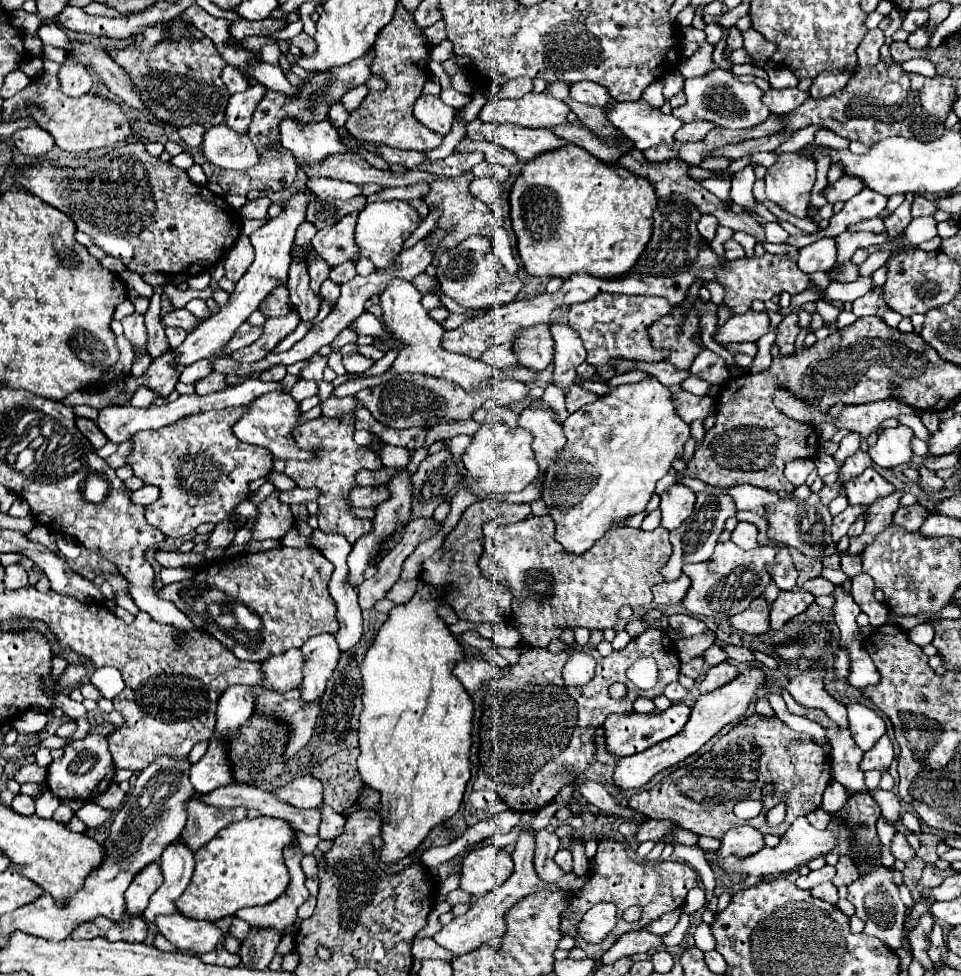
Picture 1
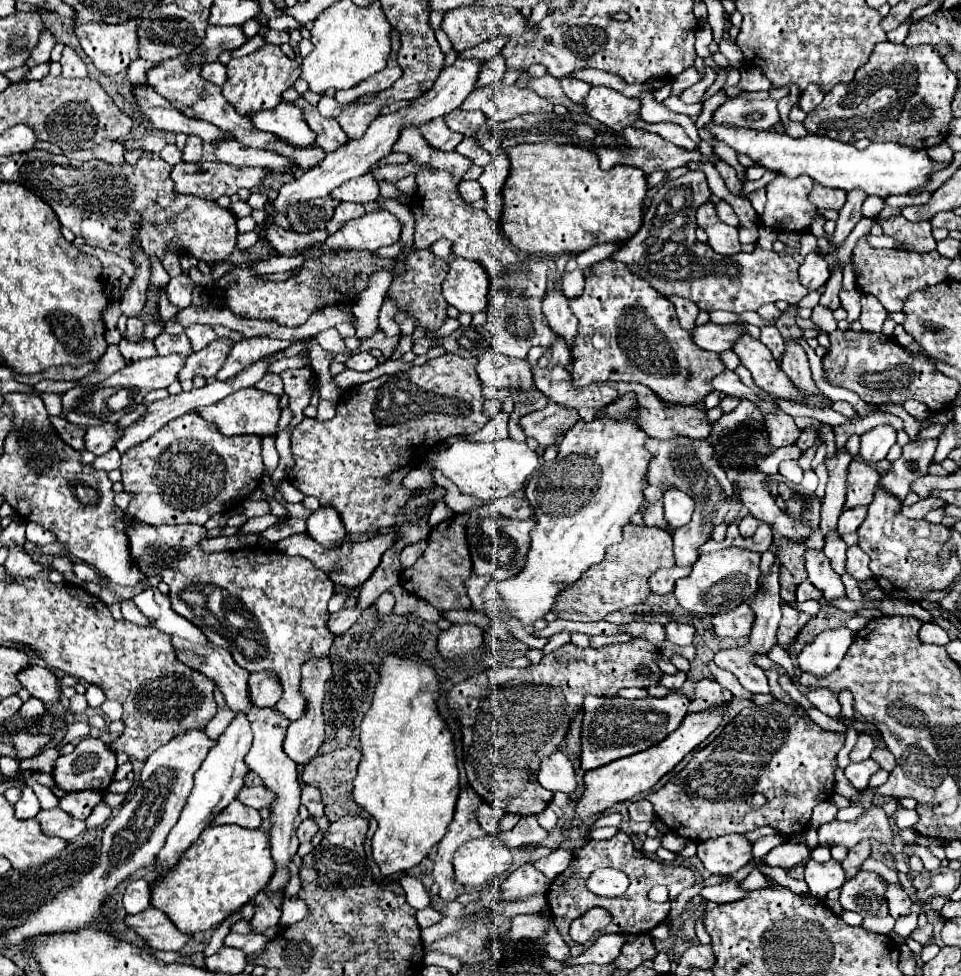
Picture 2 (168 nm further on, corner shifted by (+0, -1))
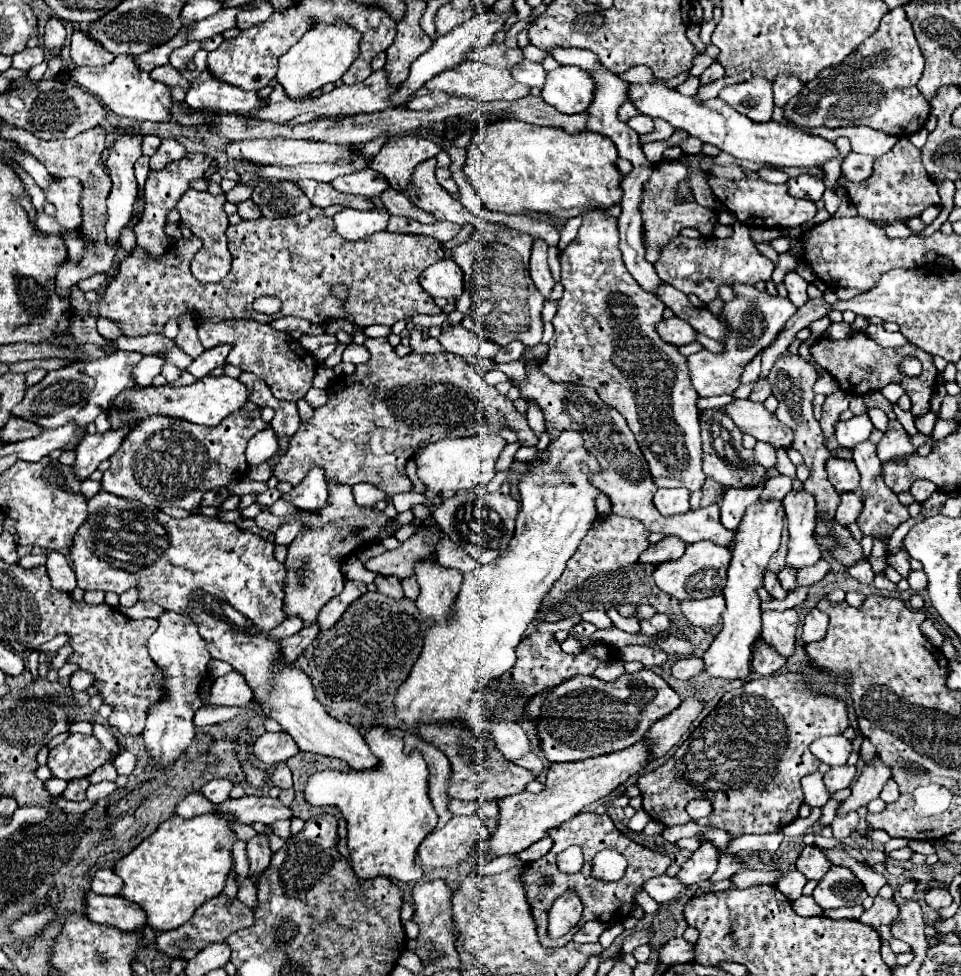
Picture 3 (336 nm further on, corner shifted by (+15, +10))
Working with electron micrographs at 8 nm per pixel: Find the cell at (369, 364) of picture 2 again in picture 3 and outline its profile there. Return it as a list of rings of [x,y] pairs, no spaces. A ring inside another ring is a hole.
[[[348,344],[344,348],[342,354],[342,362],[352,362],[352,364],[366,364],[370,360],[370,352],[366,350],[366,346],[358,346],[358,344]]]

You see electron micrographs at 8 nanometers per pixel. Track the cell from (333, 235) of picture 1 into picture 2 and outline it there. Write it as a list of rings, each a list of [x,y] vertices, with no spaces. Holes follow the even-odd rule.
[[[339,203],[339,207],[335,209],[331,221],[327,223],[327,233],[333,235],[335,231],[339,231],[339,227],[343,223],[347,223],[347,221],[351,221],[355,217],[361,217],[363,213],[365,213],[365,209],[359,203]]]

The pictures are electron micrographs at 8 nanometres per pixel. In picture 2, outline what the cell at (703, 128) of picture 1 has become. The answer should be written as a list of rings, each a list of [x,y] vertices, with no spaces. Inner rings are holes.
[[[641,121],[641,123],[637,123],[635,127],[645,129],[645,131],[653,131],[653,133],[661,135],[663,139],[667,139],[667,141],[671,141],[673,145],[679,145],[679,147],[687,147],[687,149],[695,149],[695,147],[697,147],[697,145],[689,139],[689,135],[687,135],[679,125],[675,125],[675,123],[645,123],[645,121]]]

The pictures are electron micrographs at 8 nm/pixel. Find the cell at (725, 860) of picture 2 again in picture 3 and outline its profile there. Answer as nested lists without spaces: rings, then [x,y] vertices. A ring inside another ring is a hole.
[[[702,842],[700,848],[680,866],[676,878],[684,886],[694,886],[700,884],[702,880],[708,880],[716,870],[716,866],[718,866],[718,850],[712,844]]]

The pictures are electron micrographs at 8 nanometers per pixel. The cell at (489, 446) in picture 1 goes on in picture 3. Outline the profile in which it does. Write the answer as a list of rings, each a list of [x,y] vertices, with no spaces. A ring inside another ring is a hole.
[[[472,436],[472,438],[446,438],[428,444],[416,456],[418,478],[426,490],[434,494],[470,490],[474,486],[486,486],[496,474],[496,458],[504,450],[506,442],[500,436]]]

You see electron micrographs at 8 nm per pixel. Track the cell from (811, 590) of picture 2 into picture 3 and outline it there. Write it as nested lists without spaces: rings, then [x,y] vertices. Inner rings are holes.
[[[788,566],[788,568],[780,570],[780,572],[778,572],[778,580],[780,580],[782,588],[790,590],[790,588],[796,584],[796,570],[794,570],[792,566]]]

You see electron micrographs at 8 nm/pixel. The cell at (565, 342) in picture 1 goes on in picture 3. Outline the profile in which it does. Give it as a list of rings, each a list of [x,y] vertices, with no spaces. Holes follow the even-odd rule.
[[[534,238],[532,256],[530,256],[530,276],[536,284],[536,288],[548,298],[554,286],[554,278],[548,268],[548,244],[542,238]]]

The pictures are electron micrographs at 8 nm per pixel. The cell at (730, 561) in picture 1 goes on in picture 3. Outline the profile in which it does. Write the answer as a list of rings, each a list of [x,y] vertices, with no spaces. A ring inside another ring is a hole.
[[[708,540],[688,544],[686,552],[680,558],[668,560],[654,568],[654,580],[662,592],[666,592],[678,600],[700,600],[700,598],[708,598],[714,594],[722,594],[730,558],[732,558],[732,554],[728,548],[712,544]]]

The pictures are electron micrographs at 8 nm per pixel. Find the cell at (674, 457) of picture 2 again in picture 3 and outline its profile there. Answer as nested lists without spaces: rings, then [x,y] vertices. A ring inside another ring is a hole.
[[[588,208],[582,218],[584,222],[578,236],[560,254],[564,296],[552,320],[554,336],[548,342],[548,360],[540,364],[540,368],[544,374],[552,376],[554,382],[576,382],[594,388],[604,404],[616,408],[626,418],[648,460],[654,482],[666,484],[668,488],[684,486],[694,492],[704,486],[706,478],[702,472],[698,394],[692,388],[686,358],[676,346],[660,340],[654,330],[654,324],[662,320],[664,304],[646,292],[626,270],[618,248],[618,218],[610,216],[604,208]]]

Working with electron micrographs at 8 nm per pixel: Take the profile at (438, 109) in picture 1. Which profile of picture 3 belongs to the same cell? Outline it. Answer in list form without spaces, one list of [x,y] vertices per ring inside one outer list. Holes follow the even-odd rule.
[[[404,136],[392,140],[390,144],[384,144],[382,150],[372,158],[370,168],[384,174],[394,190],[406,192],[406,188],[412,186],[414,166],[428,158],[434,158],[438,152],[440,146],[424,138]]]

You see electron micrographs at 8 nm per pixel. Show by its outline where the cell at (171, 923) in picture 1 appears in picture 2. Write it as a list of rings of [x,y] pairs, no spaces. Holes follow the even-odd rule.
[[[149,907],[137,915],[127,915],[127,925],[135,929],[135,933],[143,939],[149,941],[153,949],[161,951],[179,951],[183,949],[189,941],[191,935],[181,933],[163,911]]]

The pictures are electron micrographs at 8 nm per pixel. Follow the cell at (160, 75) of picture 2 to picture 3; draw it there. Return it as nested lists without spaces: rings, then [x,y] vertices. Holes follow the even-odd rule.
[[[170,64],[160,66],[160,68],[154,68],[150,72],[150,76],[152,76],[152,80],[158,80],[158,82],[170,86],[170,88],[174,88],[174,86],[182,86],[184,90],[188,88],[188,80],[174,66],[170,66]]]

